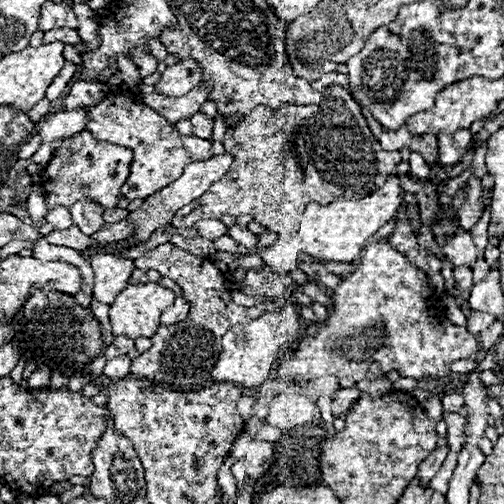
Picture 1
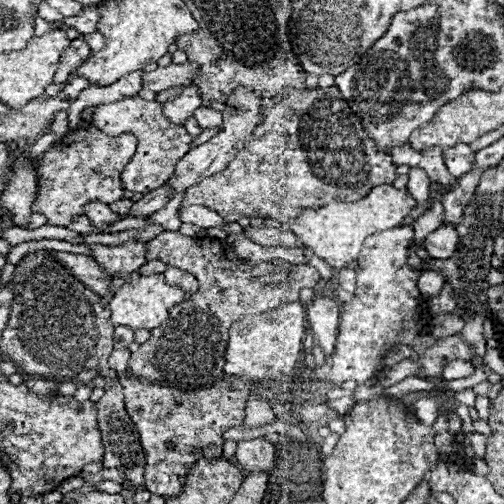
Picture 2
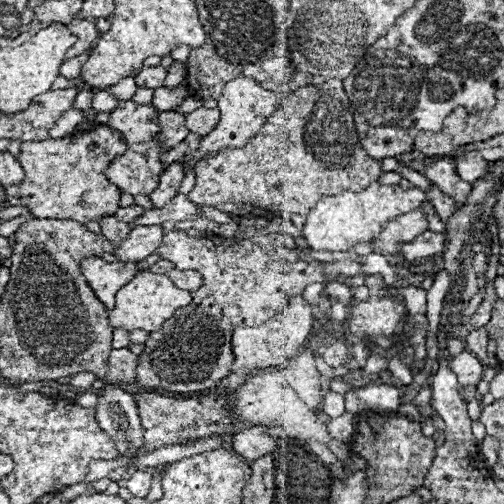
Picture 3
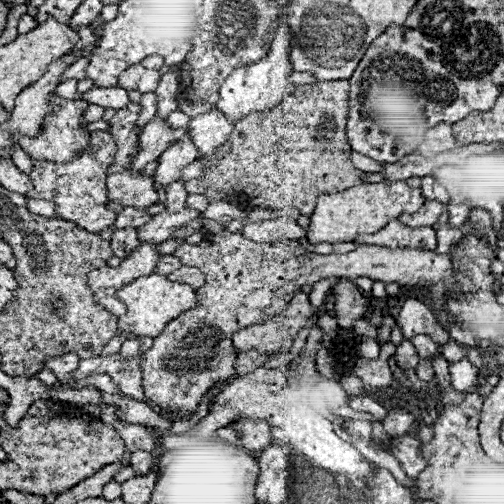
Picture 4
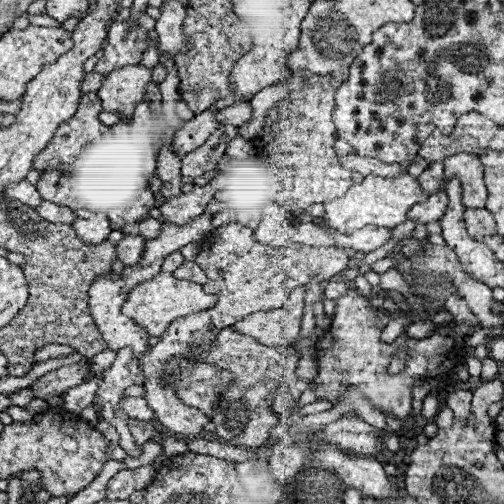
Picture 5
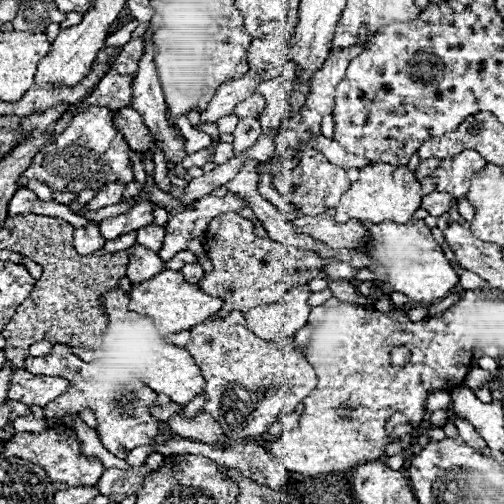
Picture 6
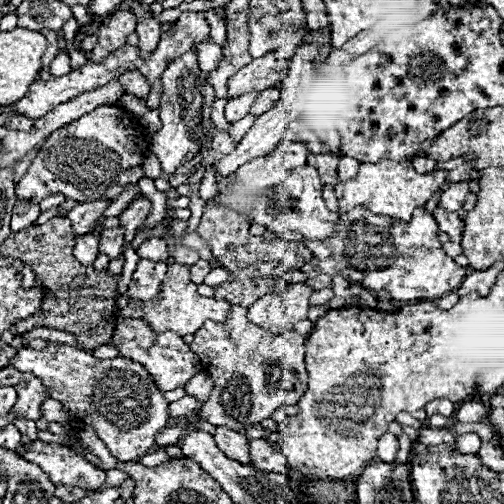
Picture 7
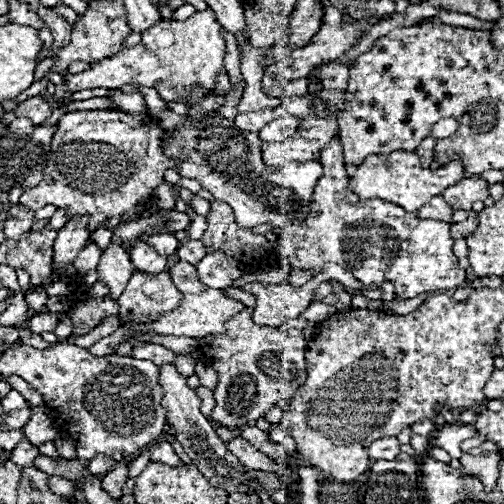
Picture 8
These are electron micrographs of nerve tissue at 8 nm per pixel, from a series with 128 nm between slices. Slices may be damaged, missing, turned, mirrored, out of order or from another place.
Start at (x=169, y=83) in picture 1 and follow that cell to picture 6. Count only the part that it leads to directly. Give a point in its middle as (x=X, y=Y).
(x=115, y=90)

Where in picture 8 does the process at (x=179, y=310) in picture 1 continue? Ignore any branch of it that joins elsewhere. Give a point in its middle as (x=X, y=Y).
(x=216, y=270)

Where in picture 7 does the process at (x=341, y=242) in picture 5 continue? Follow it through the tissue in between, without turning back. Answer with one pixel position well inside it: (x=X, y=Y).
(x=295, y=206)

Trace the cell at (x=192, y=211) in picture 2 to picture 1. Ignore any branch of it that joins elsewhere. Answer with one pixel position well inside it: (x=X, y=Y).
(x=211, y=229)

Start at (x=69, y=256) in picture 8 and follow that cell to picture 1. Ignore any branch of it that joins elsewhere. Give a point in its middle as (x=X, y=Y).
(x=174, y=108)

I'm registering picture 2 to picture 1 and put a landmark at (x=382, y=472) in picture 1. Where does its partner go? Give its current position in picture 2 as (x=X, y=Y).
(x=380, y=481)

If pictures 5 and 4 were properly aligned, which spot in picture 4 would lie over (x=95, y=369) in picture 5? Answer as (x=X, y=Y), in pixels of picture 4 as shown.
(x=95, y=369)

